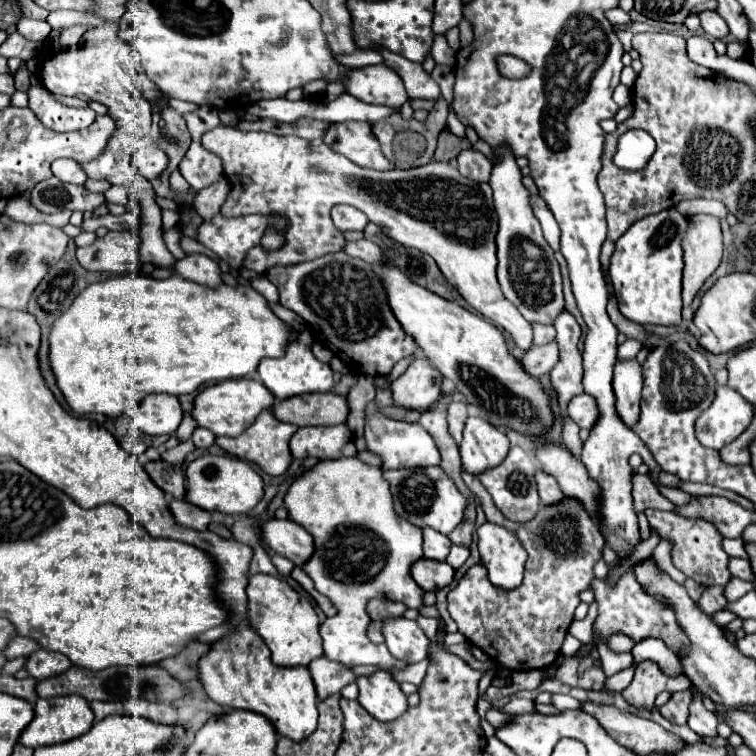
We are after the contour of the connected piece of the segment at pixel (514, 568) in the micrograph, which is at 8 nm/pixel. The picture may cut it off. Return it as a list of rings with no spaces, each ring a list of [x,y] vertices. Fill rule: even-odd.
[[[485,522],[477,528],[481,564],[489,570],[489,580],[503,588],[513,590],[523,580],[523,566],[527,552],[513,532],[503,526]]]

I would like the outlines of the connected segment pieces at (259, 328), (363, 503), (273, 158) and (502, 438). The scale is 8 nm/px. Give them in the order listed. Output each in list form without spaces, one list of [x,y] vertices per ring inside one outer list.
[[[123,274],[123,276],[113,276],[95,284],[89,284],[69,306],[69,310],[57,318],[53,322],[51,334],[49,334],[49,342],[51,342],[51,350],[49,350],[49,358],[51,358],[51,368],[55,372],[57,384],[61,388],[61,392],[65,394],[67,404],[77,412],[77,414],[105,414],[105,416],[119,416],[131,408],[135,408],[139,404],[139,400],[143,400],[143,396],[153,394],[153,392],[163,392],[163,394],[191,394],[197,392],[203,384],[209,382],[221,382],[221,380],[229,380],[229,378],[243,378],[249,372],[253,372],[257,368],[257,364],[261,362],[261,358],[271,356],[283,356],[289,342],[291,342],[291,326],[287,322],[283,322],[281,318],[275,316],[275,312],[271,310],[271,304],[251,286],[227,286],[227,284],[219,284],[215,288],[209,288],[205,284],[197,284],[193,280],[187,280],[179,274],[171,274],[169,278],[157,280],[153,276],[147,274]]]
[[[359,458],[323,460],[289,486],[285,496],[285,506],[287,506],[289,518],[301,524],[313,536],[313,542],[315,542],[313,556],[301,568],[315,582],[317,592],[327,596],[337,608],[337,616],[327,618],[319,628],[325,656],[329,660],[341,662],[347,668],[379,666],[385,670],[393,670],[393,668],[405,670],[407,668],[405,662],[395,660],[385,646],[375,646],[367,636],[367,626],[371,620],[367,614],[369,600],[387,598],[391,602],[401,602],[407,608],[421,608],[421,596],[423,596],[423,590],[417,588],[415,580],[409,576],[411,564],[423,556],[421,528],[417,528],[415,524],[409,524],[409,520],[393,512],[393,498],[381,468],[363,464]]]
[[[223,124],[203,134],[201,146],[217,154],[223,162],[223,172],[231,186],[231,192],[225,204],[221,206],[221,214],[225,218],[235,218],[245,214],[271,214],[271,212],[285,214],[289,218],[285,244],[271,253],[262,249],[260,245],[253,247],[247,253],[243,262],[244,267],[262,274],[279,264],[291,266],[291,264],[325,256],[329,252],[343,250],[345,236],[333,226],[329,212],[336,204],[346,203],[361,210],[369,218],[369,222],[375,222],[383,230],[383,234],[389,236],[391,240],[409,248],[417,248],[423,254],[429,254],[437,262],[443,276],[459,290],[459,294],[467,300],[471,308],[481,312],[485,318],[493,320],[497,326],[503,326],[519,348],[525,350],[531,348],[531,338],[533,338],[531,324],[521,316],[517,306],[503,296],[495,276],[497,216],[493,212],[491,188],[487,182],[473,182],[461,176],[455,164],[437,162],[437,160],[431,160],[429,164],[411,170],[377,172],[377,170],[361,168],[351,160],[347,160],[345,156],[335,154],[323,144],[323,140],[303,140],[297,136],[277,136],[265,132],[241,132],[237,128],[229,128]]]
[[[469,418],[465,424],[463,440],[459,444],[461,462],[467,474],[479,476],[505,460],[509,452],[509,438],[493,428],[483,418]]]

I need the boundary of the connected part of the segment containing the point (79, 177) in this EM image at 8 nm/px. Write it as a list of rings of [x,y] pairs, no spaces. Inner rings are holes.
[[[59,158],[59,160],[55,160],[53,164],[51,164],[51,170],[53,170],[53,176],[57,176],[57,178],[61,178],[63,182],[81,182],[81,184],[85,184],[87,182],[87,174],[83,172],[83,168],[81,168],[81,164],[79,162],[75,162],[75,160],[69,160],[69,158]]]

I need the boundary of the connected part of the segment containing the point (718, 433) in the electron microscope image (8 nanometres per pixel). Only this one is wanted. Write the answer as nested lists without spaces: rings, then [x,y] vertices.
[[[721,386],[713,404],[697,418],[695,434],[705,448],[721,450],[733,442],[753,420],[753,406],[733,388]]]

